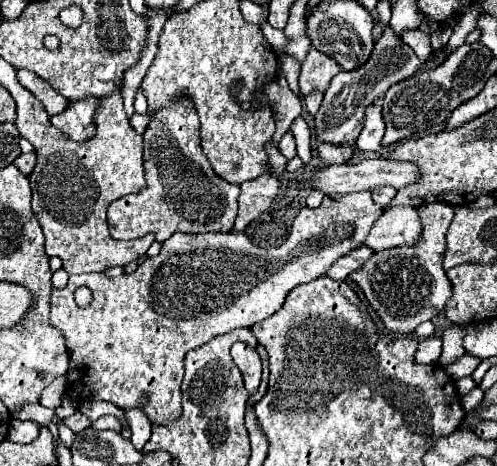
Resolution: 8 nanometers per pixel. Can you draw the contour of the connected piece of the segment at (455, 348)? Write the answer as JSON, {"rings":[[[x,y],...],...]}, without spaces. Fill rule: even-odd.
{"rings":[[[459,325],[445,329],[445,333],[443,333],[443,353],[441,353],[439,365],[449,365],[465,353],[461,331],[463,331],[463,327],[459,327]]]}

